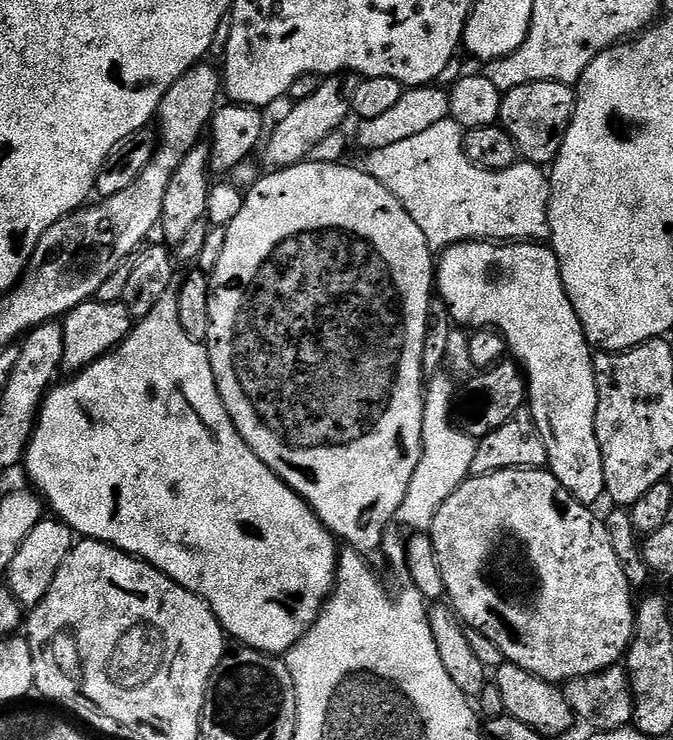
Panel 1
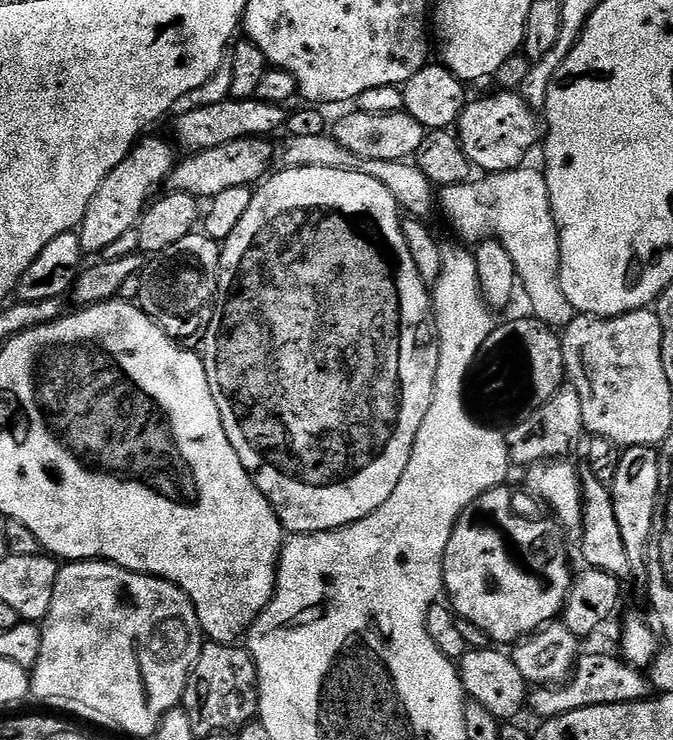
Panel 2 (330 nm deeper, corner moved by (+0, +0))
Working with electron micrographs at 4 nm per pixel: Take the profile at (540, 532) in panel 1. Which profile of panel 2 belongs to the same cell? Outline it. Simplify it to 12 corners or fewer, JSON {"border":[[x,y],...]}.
{"border":[[504,486],[464,509],[444,555],[460,620],[515,645],[564,611],[561,525]]}

